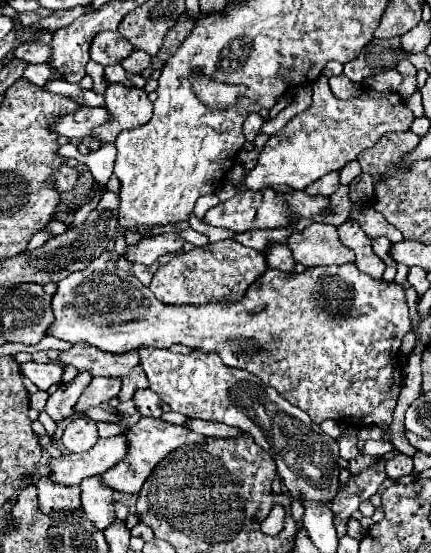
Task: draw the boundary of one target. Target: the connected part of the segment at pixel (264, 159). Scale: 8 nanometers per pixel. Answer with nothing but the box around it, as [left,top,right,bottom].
[245,75,413,191]

